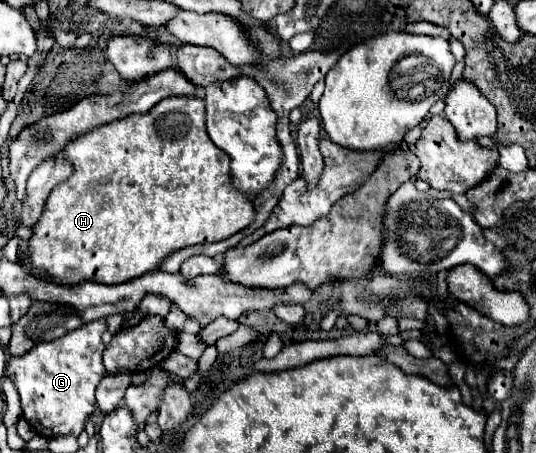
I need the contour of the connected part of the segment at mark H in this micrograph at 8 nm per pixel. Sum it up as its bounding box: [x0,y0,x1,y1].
[28,96,254,284]

